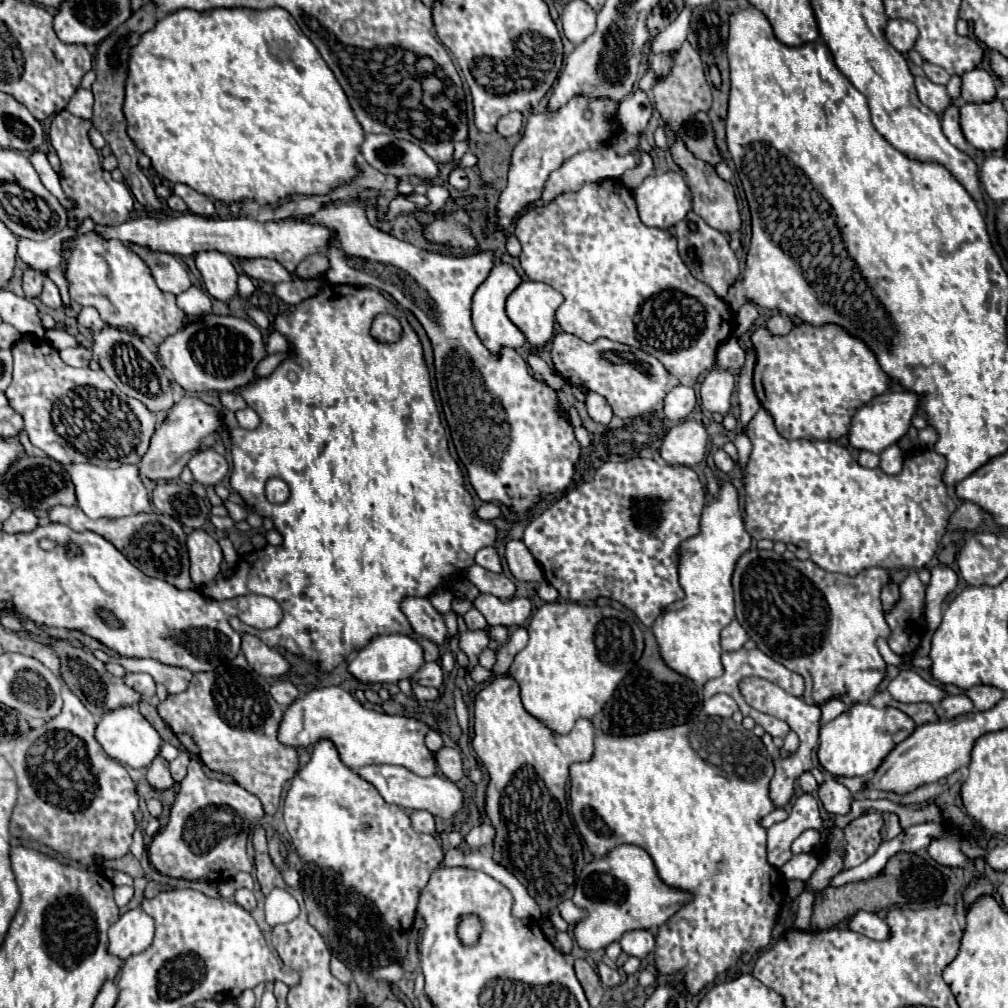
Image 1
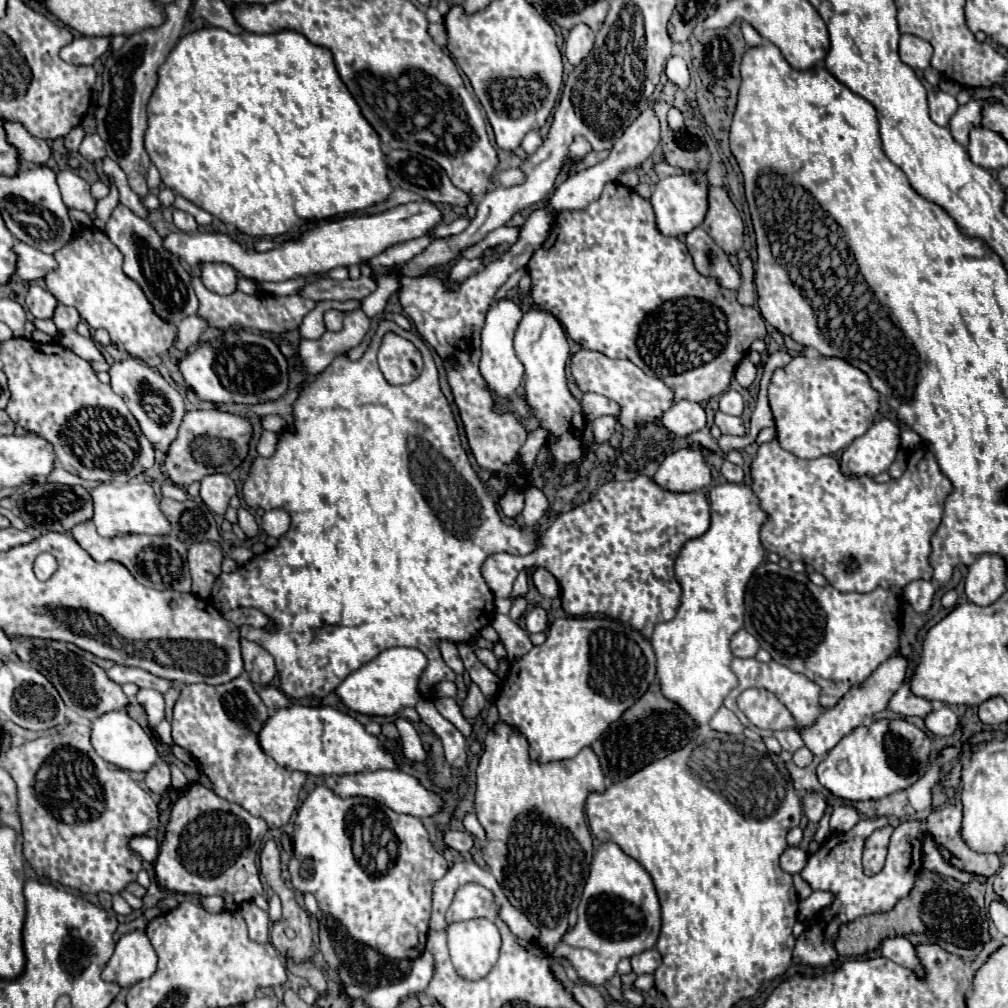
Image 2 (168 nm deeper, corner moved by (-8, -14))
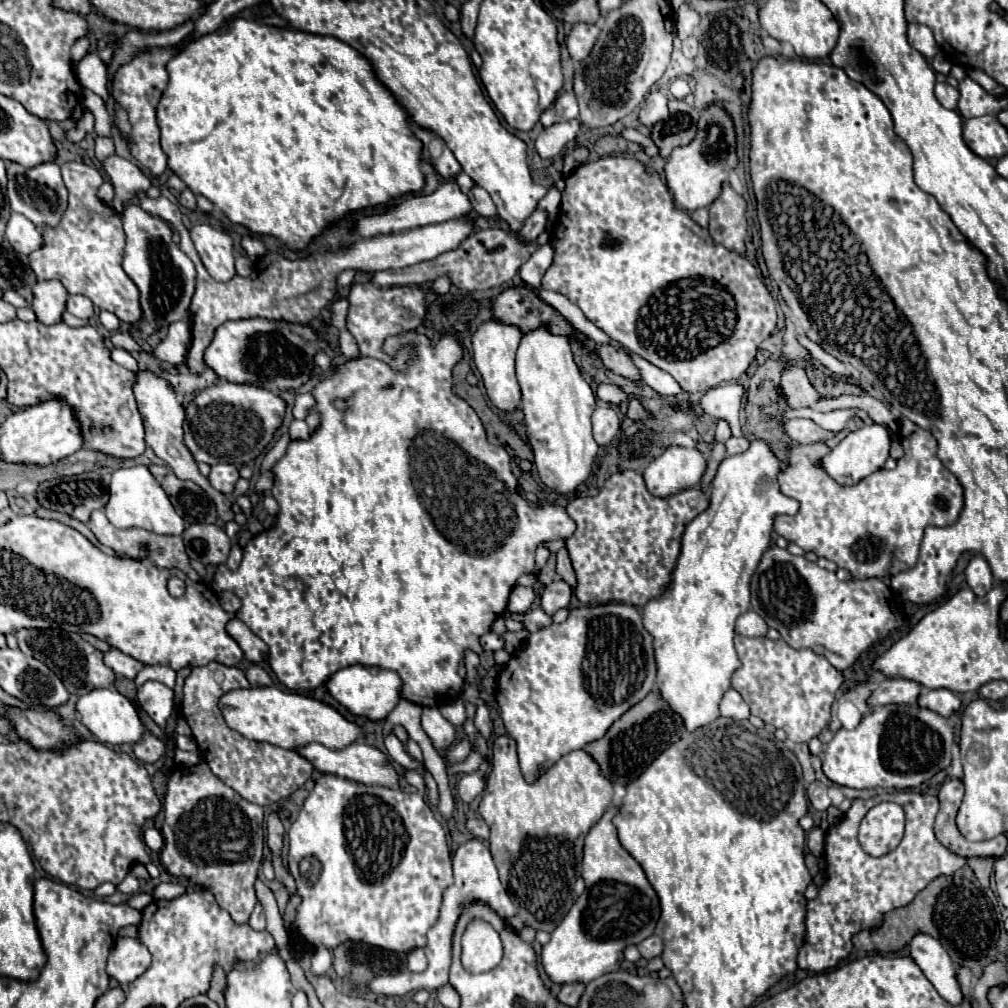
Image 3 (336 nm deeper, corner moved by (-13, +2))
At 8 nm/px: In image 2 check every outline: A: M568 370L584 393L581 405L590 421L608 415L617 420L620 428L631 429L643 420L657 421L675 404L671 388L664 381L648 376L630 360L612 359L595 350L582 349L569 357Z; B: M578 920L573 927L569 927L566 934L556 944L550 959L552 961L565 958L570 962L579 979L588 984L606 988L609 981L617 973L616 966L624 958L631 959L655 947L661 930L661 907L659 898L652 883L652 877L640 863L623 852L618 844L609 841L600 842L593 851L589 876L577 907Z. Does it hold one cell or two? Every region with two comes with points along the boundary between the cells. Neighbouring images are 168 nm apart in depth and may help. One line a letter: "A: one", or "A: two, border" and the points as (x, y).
A: two, border (584, 393), (588, 391), (600, 393), (613, 399), (620, 409), (617, 421)
B: one

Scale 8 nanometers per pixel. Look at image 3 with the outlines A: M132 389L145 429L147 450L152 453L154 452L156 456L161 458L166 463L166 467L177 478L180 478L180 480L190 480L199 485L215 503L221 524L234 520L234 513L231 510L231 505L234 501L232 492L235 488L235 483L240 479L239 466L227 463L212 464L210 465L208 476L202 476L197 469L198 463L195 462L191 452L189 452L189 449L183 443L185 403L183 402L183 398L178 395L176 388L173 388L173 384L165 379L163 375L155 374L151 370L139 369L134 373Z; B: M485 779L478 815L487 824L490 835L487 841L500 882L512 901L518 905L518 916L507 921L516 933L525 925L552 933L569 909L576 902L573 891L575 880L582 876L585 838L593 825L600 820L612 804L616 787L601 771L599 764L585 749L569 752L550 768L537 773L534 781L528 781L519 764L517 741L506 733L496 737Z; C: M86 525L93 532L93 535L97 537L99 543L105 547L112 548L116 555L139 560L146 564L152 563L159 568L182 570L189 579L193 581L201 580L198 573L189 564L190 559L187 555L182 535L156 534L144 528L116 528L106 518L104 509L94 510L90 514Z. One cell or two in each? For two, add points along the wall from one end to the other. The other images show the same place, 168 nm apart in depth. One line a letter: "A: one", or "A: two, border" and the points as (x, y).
A: two, border (207, 477), (207, 480), (218, 491), (231, 498)
B: one
C: one

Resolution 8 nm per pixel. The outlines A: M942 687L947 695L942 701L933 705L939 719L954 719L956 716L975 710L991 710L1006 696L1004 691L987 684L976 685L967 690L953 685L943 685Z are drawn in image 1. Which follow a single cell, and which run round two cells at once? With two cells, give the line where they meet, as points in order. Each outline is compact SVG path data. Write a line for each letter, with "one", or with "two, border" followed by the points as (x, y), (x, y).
A: two, border (947, 695), (963, 694), (972, 702), (976, 709)

